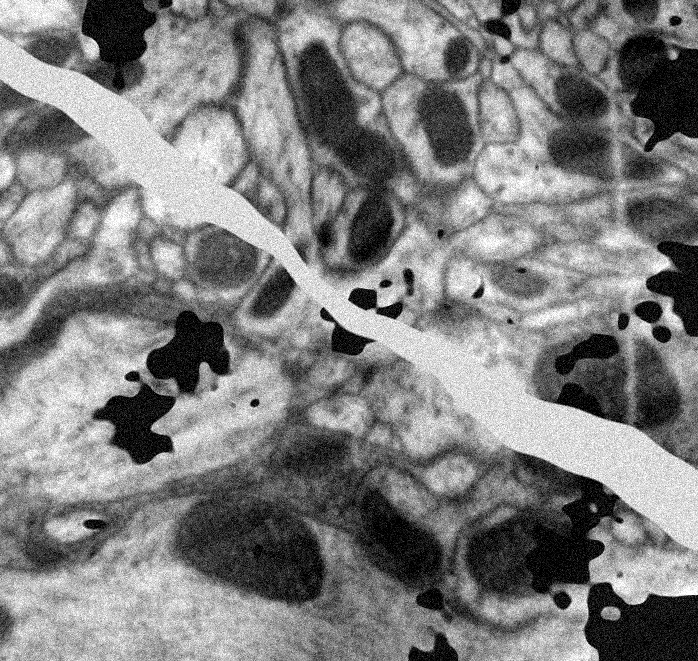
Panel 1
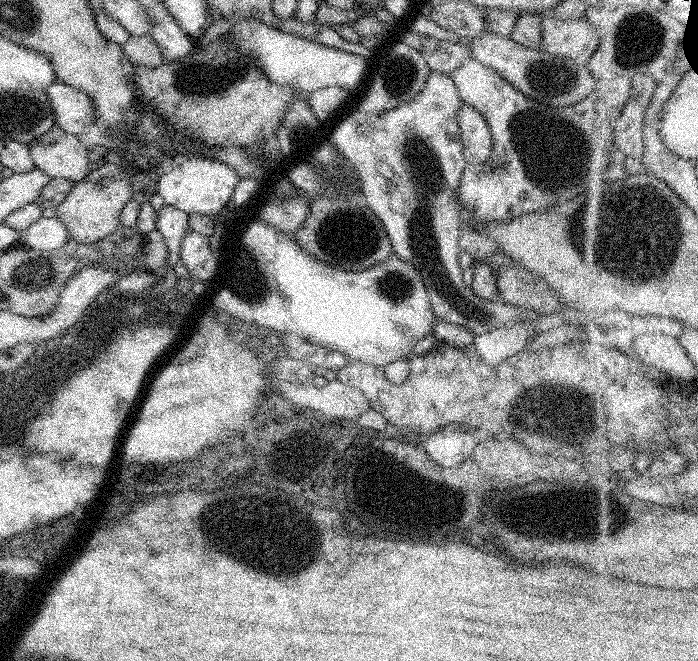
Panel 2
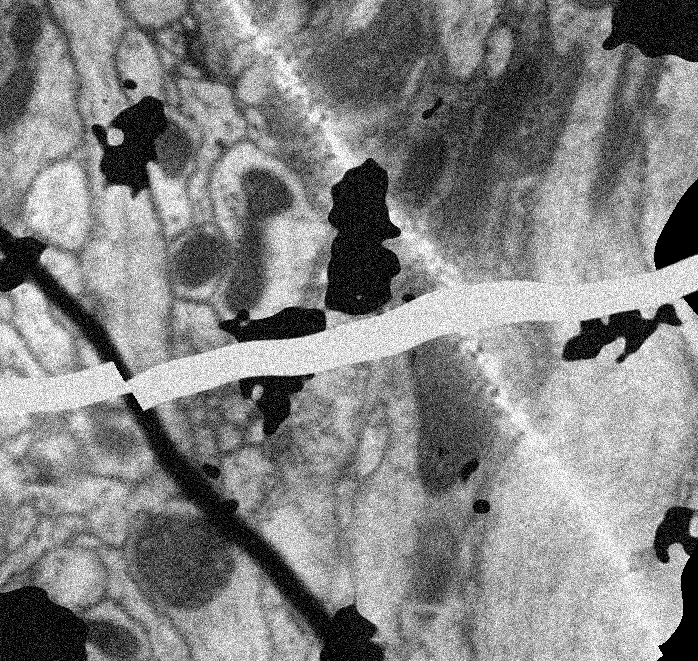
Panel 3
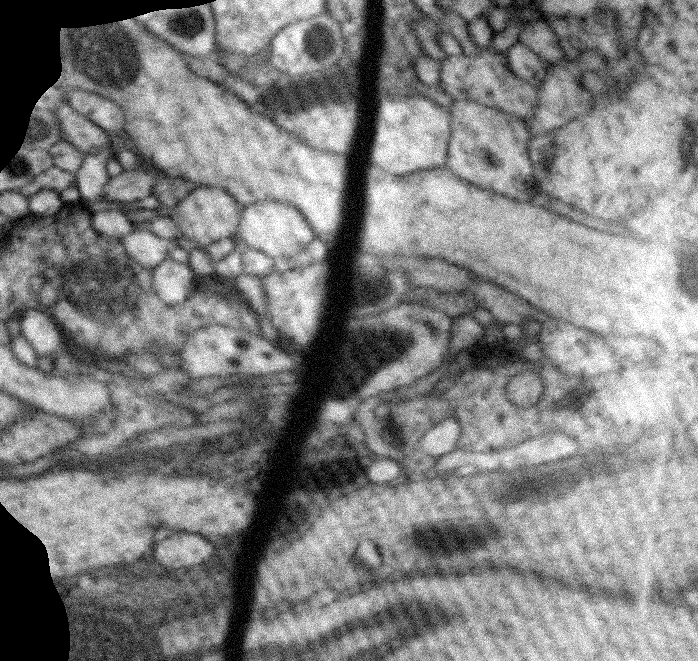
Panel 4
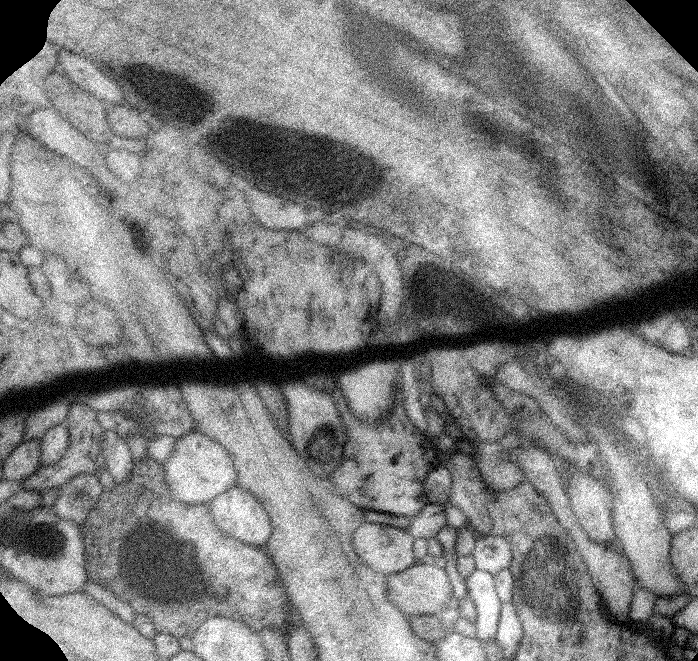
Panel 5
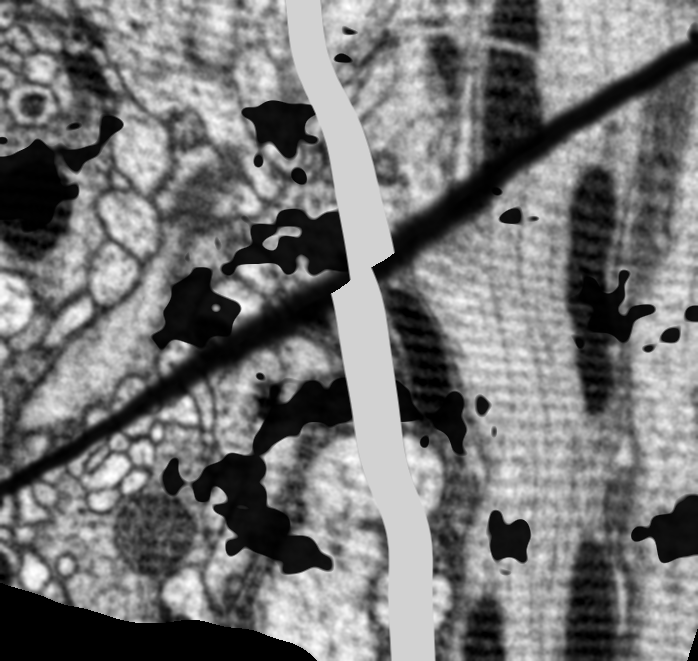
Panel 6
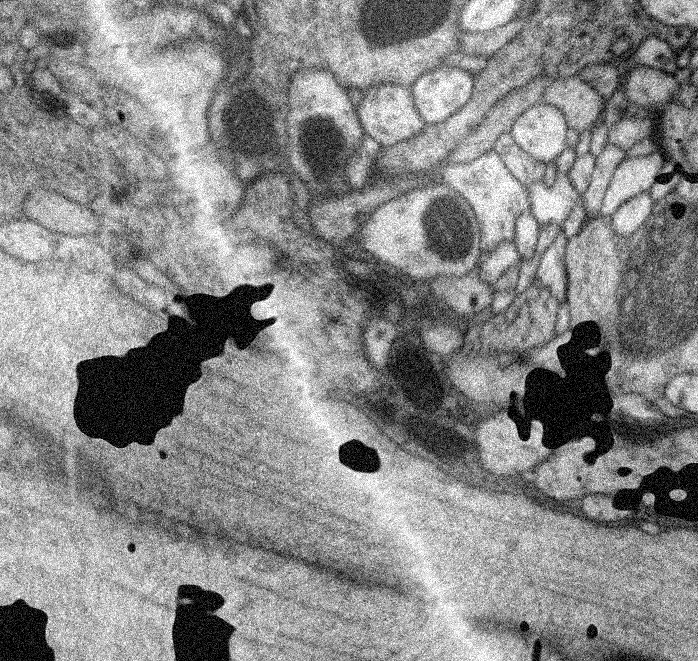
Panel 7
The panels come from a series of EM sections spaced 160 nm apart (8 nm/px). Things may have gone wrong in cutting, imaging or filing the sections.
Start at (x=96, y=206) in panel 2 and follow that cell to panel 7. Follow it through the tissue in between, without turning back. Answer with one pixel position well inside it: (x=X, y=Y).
(x=583, y=107)

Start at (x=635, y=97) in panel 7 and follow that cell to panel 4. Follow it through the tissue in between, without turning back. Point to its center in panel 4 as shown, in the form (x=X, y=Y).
(x=133, y=184)

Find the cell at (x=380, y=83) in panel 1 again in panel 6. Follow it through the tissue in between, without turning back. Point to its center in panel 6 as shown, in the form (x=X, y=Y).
(x=115, y=271)

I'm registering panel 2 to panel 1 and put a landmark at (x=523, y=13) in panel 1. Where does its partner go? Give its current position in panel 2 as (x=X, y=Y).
(x=492, y=14)

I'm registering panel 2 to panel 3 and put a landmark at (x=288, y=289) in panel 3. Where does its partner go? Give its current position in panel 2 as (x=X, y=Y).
(x=375, y=330)

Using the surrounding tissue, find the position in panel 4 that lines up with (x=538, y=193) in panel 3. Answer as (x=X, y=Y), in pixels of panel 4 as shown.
(x=262, y=605)

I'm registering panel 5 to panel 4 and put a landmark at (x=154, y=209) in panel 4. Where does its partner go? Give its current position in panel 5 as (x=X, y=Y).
(x=474, y=624)

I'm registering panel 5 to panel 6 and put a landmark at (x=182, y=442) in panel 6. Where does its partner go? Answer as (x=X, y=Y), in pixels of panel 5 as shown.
(x=482, y=490)

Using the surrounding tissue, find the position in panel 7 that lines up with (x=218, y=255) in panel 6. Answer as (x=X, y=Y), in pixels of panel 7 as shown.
(x=361, y=186)

